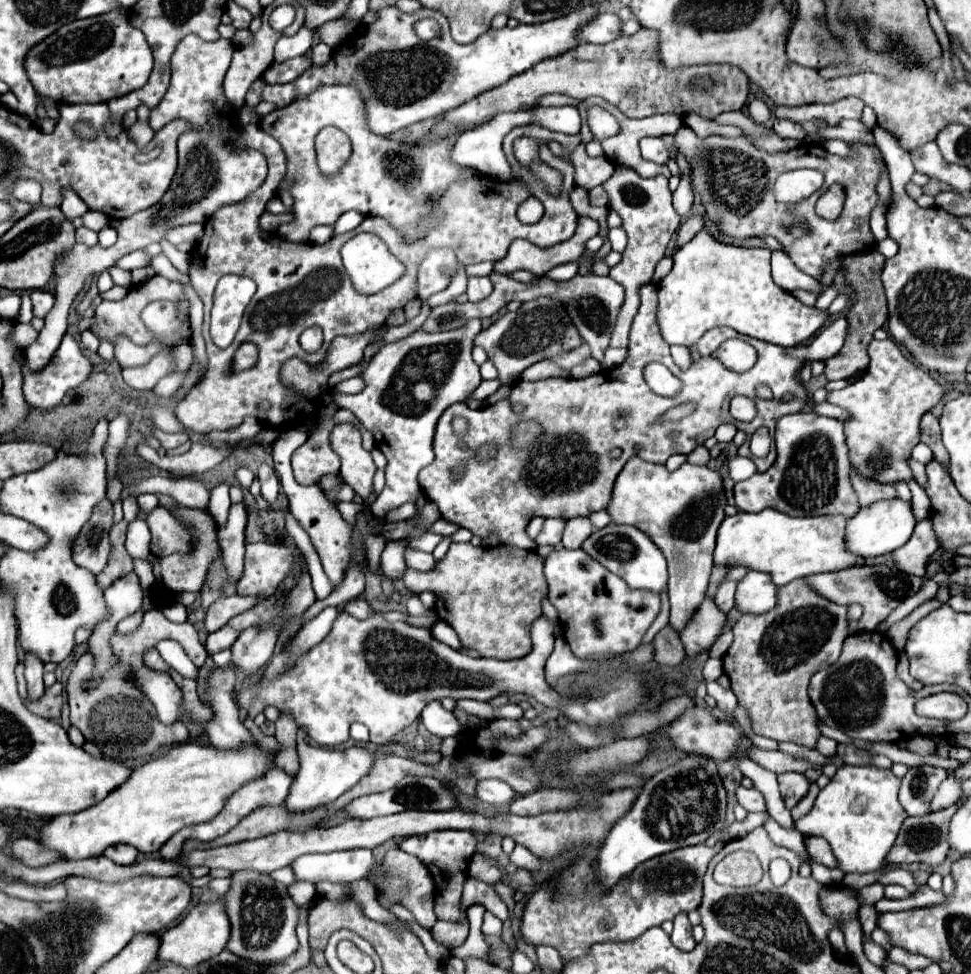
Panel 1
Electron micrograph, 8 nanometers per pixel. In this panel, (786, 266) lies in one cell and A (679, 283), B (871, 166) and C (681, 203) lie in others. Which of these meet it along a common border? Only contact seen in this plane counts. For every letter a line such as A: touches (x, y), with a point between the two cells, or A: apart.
A: touches (773, 278)
B: touches (798, 267)
C: apart

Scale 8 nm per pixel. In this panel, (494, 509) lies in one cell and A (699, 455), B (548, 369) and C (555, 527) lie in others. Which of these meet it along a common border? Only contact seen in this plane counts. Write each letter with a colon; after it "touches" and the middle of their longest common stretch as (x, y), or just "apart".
A: touches (694, 449)
B: touches (544, 378)
C: touches (555, 517)

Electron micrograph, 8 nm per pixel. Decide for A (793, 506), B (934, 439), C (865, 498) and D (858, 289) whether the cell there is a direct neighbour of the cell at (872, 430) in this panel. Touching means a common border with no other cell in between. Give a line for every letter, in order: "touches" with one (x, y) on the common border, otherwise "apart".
A: touches (846, 445)
B: touches (919, 424)
C: touches (870, 477)
D: touches (868, 363)

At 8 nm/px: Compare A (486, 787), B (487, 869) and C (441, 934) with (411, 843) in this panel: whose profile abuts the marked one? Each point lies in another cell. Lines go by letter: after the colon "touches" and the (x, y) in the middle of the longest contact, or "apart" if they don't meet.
A: apart
B: touches (468, 863)
C: touches (451, 920)

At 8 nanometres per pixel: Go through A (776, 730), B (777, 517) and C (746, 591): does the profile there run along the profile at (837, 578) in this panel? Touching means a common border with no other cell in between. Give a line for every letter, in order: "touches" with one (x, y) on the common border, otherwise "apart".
A: touches (822, 595)
B: touches (835, 570)
C: apart

